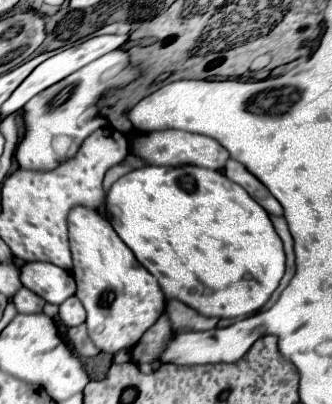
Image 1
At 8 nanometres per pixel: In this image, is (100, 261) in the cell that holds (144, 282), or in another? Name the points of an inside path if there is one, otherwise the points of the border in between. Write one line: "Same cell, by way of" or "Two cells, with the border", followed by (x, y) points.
Same cell, by way of (119, 271)

